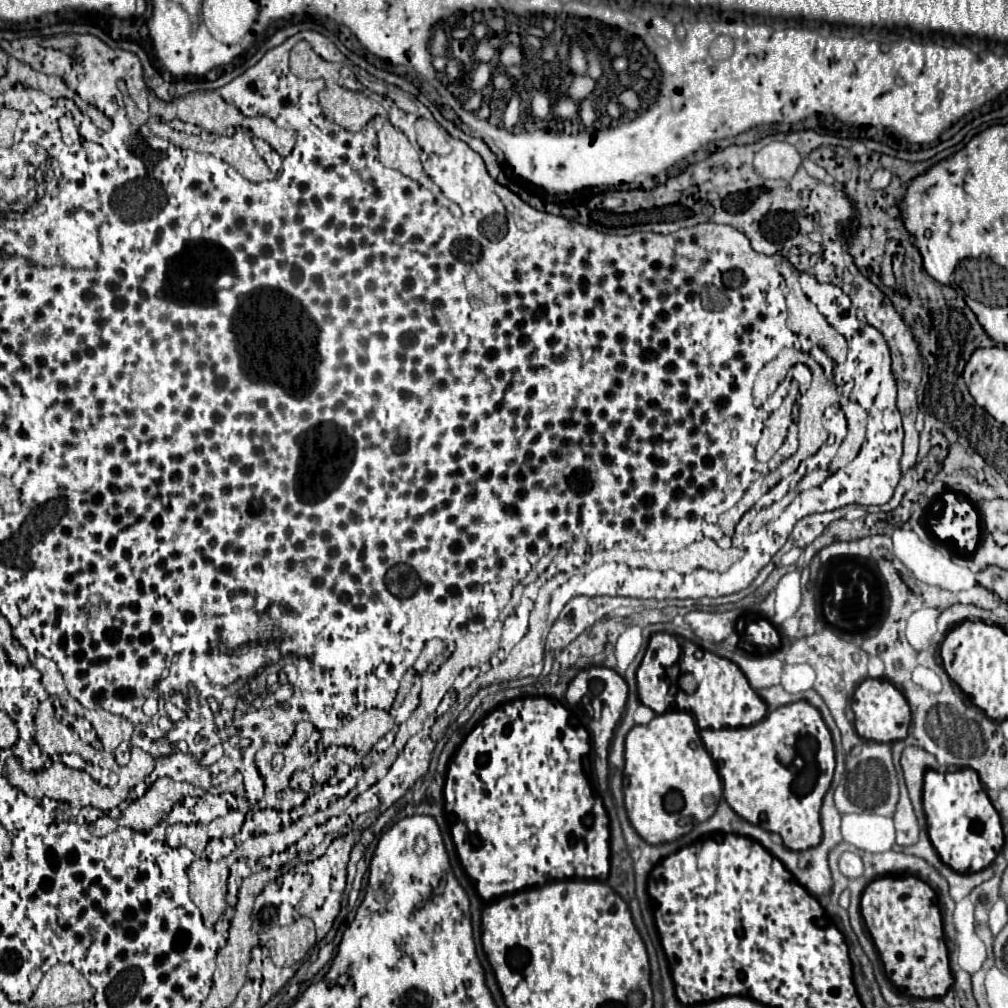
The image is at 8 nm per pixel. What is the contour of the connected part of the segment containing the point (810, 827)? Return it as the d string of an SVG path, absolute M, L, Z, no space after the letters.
M796 701L770 711L764 721L752 727L718 731L702 729L700 737L718 767L722 795L738 817L744 817L748 823L760 825L770 833L778 833L784 847L790 851L804 851L820 843L820 805L834 775L834 745L832 735L816 707L812 707L808 701Z

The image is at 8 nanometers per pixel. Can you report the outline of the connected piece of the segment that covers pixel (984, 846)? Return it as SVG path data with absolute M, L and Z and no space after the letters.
M972 769L952 773L928 771L924 775L924 813L928 837L940 859L958 873L976 873L988 867L1004 845L1000 815L992 807L978 775Z

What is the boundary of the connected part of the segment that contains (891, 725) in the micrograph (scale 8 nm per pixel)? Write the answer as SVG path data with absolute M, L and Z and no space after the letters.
M864 679L852 697L852 711L854 711L854 727L858 735L864 739L894 743L904 739L908 733L910 707L904 695L886 679Z

